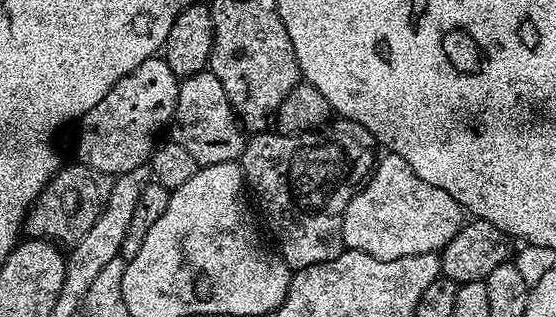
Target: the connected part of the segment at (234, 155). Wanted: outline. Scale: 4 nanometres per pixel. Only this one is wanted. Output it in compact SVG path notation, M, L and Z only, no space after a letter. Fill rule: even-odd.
M211 71L180 78L172 129L171 139L179 143L179 147L184 147L197 160L198 166L240 162L245 150L246 130L233 113L227 94L223 91L223 83L219 83Z

